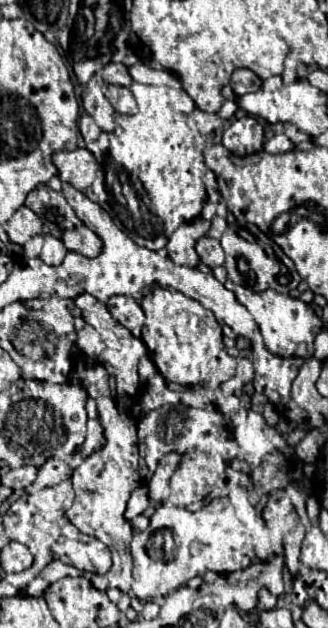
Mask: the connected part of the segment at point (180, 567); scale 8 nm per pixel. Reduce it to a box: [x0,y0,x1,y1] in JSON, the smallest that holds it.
[131,498,253,602]

